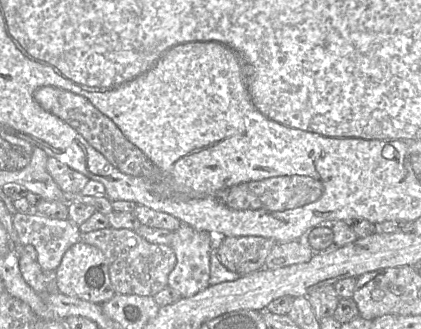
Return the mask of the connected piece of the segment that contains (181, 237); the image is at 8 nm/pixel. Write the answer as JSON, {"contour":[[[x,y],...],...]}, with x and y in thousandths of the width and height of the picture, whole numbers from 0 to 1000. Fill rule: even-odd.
{"contour":[[[432,675],[413,702],[404,751],[418,775],[418,805],[399,839],[397,866],[425,888],[430,903],[447,906],[496,869],[496,778],[508,760],[508,717],[492,702],[468,699]]]}

